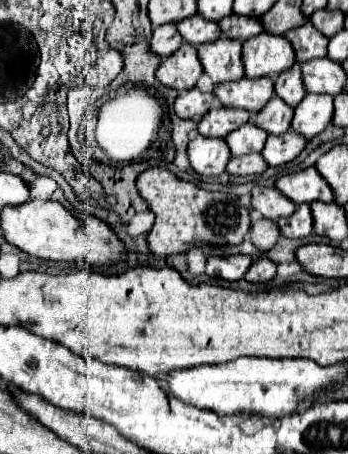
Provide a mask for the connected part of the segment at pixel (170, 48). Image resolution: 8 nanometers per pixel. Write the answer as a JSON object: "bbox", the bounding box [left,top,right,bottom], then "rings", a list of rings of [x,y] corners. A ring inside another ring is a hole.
{"bbox":[151,24,183,56],"rings":[[[161,24],[153,28],[153,38],[151,38],[151,50],[159,56],[169,56],[181,46],[183,38],[177,32],[177,24]]]}

